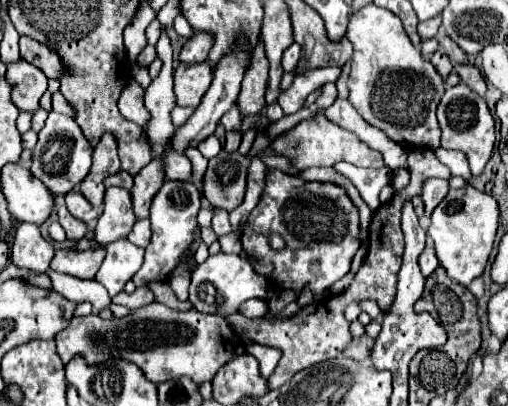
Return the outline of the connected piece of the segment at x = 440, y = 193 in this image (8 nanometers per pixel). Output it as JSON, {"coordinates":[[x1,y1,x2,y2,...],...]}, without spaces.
{"coordinates":[[425,179,423,181,423,203,425,203,425,215,431,215,431,211,437,207,437,203,447,195,449,185,445,179]]}

